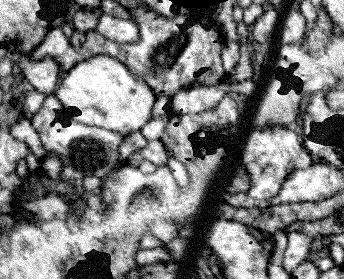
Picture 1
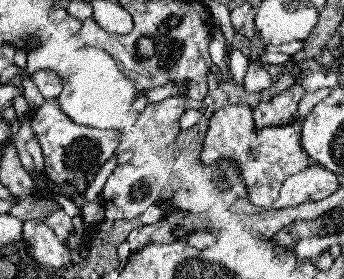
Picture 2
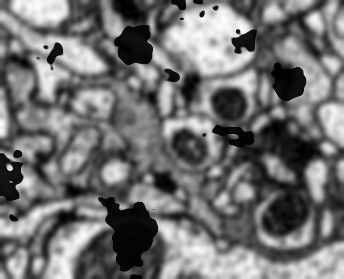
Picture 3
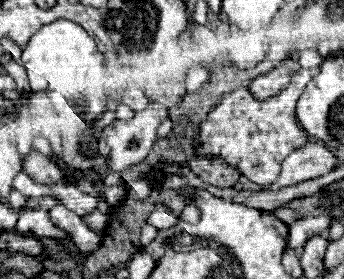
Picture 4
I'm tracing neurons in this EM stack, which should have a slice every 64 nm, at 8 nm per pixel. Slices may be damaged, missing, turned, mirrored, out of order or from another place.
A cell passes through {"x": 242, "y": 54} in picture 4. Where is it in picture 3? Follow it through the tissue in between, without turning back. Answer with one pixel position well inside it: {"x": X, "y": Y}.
{"x": 51, "y": 78}

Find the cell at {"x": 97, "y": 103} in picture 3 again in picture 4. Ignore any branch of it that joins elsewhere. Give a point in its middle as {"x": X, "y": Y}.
{"x": 254, "y": 136}

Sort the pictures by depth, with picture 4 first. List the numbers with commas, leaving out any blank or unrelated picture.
4, 2, 1, 3

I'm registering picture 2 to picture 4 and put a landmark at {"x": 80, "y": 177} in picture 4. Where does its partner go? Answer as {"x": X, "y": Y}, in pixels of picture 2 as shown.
{"x": 57, "y": 190}

